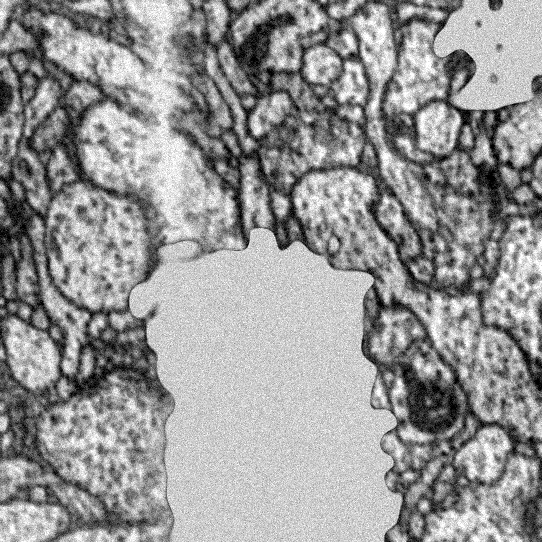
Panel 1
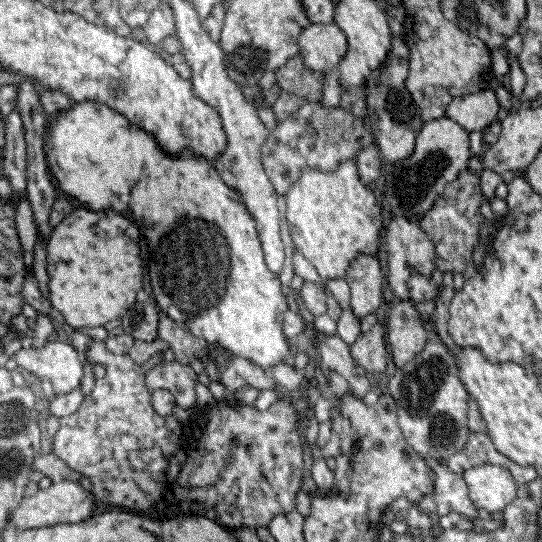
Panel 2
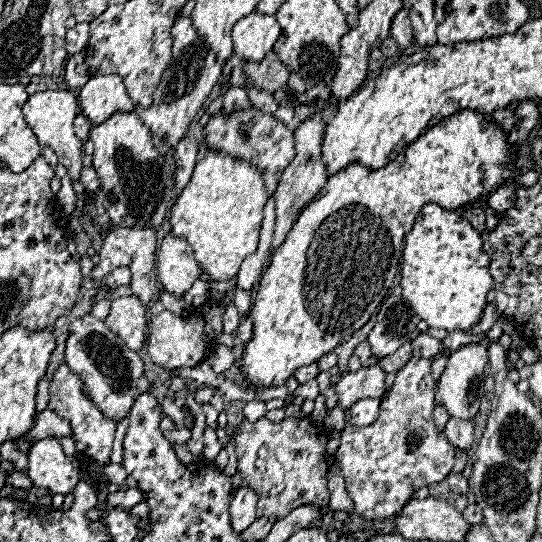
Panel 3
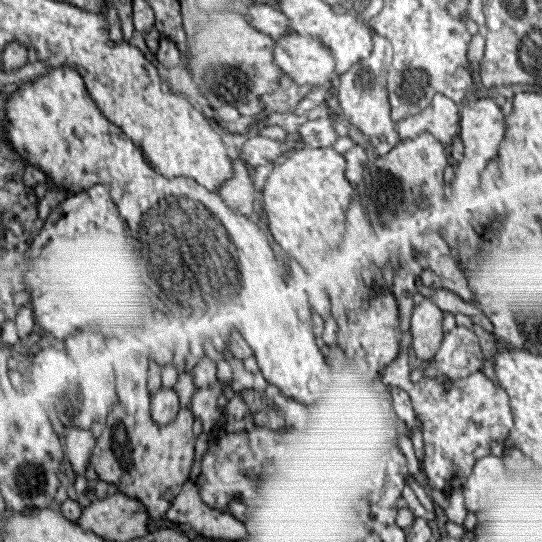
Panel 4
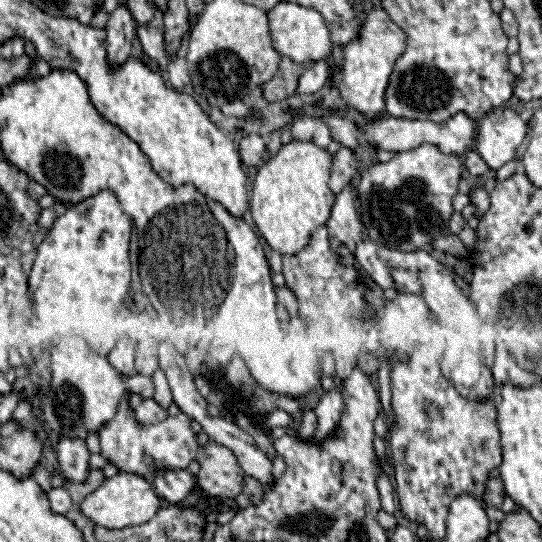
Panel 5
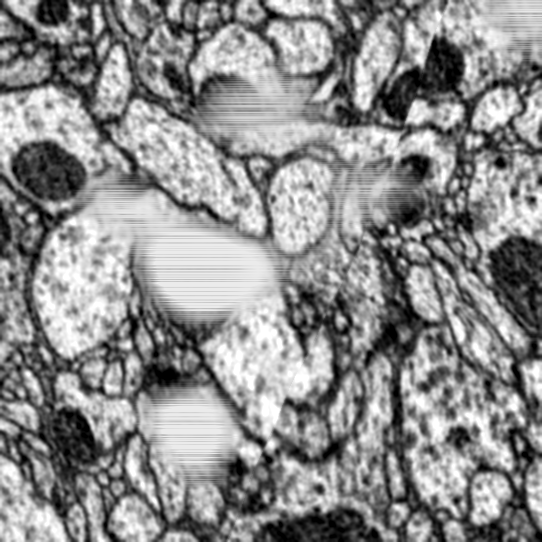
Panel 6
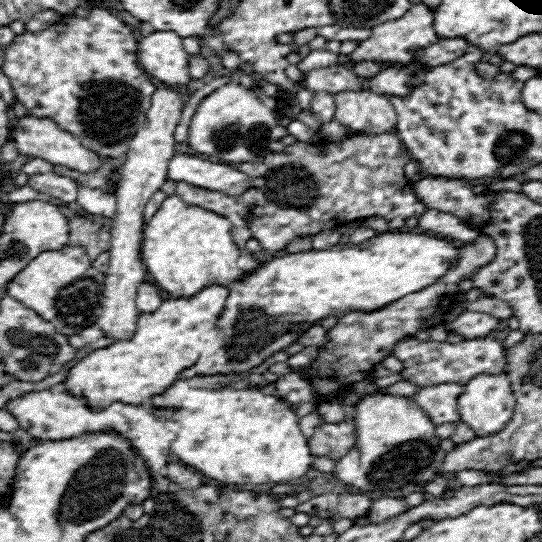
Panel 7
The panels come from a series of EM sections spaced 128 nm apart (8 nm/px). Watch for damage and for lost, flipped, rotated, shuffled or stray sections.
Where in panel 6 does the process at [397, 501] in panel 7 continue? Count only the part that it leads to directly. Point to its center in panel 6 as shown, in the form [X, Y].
[23, 412]

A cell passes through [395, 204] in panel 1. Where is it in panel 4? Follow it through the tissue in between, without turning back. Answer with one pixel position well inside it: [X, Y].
[415, 252]

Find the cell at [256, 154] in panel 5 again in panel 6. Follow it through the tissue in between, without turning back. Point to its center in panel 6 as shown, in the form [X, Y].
[259, 169]

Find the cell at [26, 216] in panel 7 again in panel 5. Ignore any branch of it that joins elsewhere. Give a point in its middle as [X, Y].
[298, 32]

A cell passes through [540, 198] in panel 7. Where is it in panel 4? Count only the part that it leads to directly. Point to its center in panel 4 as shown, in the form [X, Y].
[406, 520]

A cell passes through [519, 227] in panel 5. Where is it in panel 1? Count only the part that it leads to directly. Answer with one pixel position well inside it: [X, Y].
[537, 251]

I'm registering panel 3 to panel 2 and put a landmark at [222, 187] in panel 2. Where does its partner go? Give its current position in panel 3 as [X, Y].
[331, 185]

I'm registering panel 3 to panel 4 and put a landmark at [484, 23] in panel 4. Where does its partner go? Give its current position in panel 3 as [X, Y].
[67, 14]

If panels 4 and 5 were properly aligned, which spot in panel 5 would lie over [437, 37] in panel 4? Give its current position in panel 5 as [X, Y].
[462, 49]

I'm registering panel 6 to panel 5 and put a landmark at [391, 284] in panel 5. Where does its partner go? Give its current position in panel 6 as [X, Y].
[404, 255]

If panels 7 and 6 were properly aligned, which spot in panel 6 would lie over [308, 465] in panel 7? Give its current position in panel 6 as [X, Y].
[67, 360]

